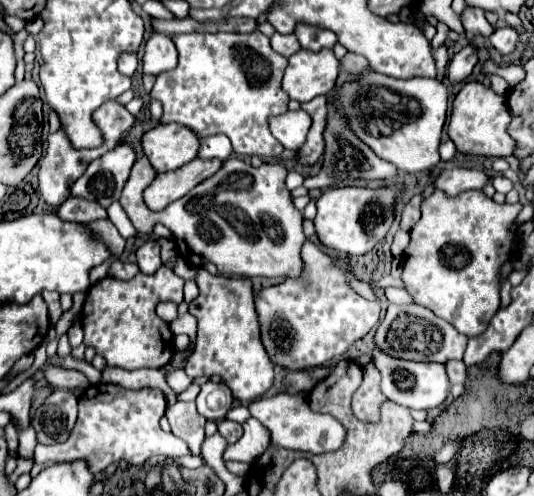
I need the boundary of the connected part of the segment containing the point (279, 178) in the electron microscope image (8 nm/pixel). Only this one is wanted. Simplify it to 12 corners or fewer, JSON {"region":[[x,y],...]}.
{"region":[[140,157],[120,205],[158,221],[192,267],[296,279],[300,221],[288,169],[230,157],[164,211]]}

